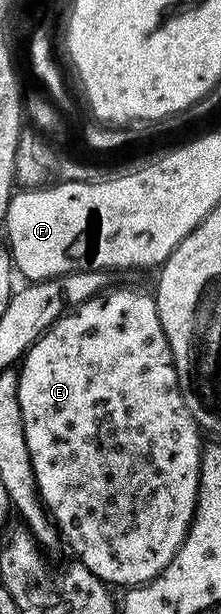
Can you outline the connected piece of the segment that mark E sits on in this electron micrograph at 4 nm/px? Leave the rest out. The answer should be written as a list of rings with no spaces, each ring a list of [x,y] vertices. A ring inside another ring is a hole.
[[[109,290],[88,299],[84,304],[67,309],[32,343],[20,362],[18,398],[39,496],[54,519],[59,535],[78,553],[75,554],[77,561],[86,565],[99,580],[116,588],[133,588],[157,578],[186,539],[198,503],[204,441],[198,422],[192,412],[188,412],[186,398],[178,385],[178,369],[174,366],[174,357],[160,324],[154,294],[146,290]]]

